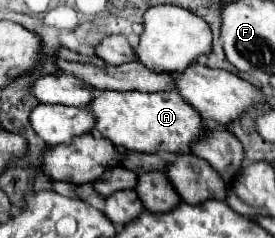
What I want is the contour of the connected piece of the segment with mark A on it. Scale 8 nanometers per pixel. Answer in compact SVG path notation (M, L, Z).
M100 90L88 104L88 110L94 116L94 126L100 136L110 140L114 146L134 150L134 152L190 152L190 144L196 142L202 134L200 114L192 110L176 92L118 92L118 90Z

